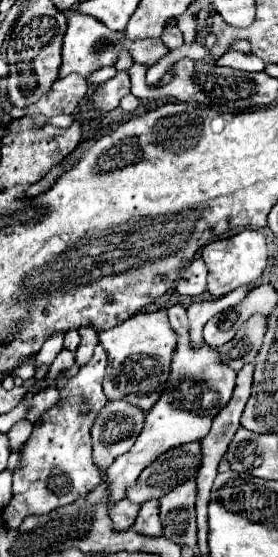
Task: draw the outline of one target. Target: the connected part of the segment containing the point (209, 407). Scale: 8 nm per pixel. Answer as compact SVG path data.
M182 304L170 306L168 308L168 318L172 324L172 330L178 336L178 344L172 356L170 364L170 374L166 388L158 402L152 406L152 410L146 416L146 426L142 434L138 436L136 444L114 464L106 470L108 472L108 482L110 482L110 504L116 504L118 500L124 498L124 492L128 486L132 486L140 472L152 464L160 454L166 450L172 450L176 446L202 440L210 432L210 424L214 416L228 404L232 398L232 388L234 388L234 378L236 374L232 372L230 366L226 366L218 352L212 350L210 346L202 344L200 348L190 346L190 336L188 336L188 318L186 318L186 308Z

